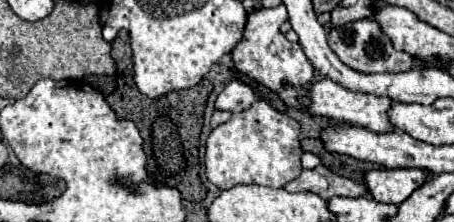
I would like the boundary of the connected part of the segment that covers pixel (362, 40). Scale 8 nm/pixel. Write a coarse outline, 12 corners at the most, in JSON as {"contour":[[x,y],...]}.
{"contour":[[375,19],[331,27],[329,47],[359,73],[405,73],[397,51]]}

